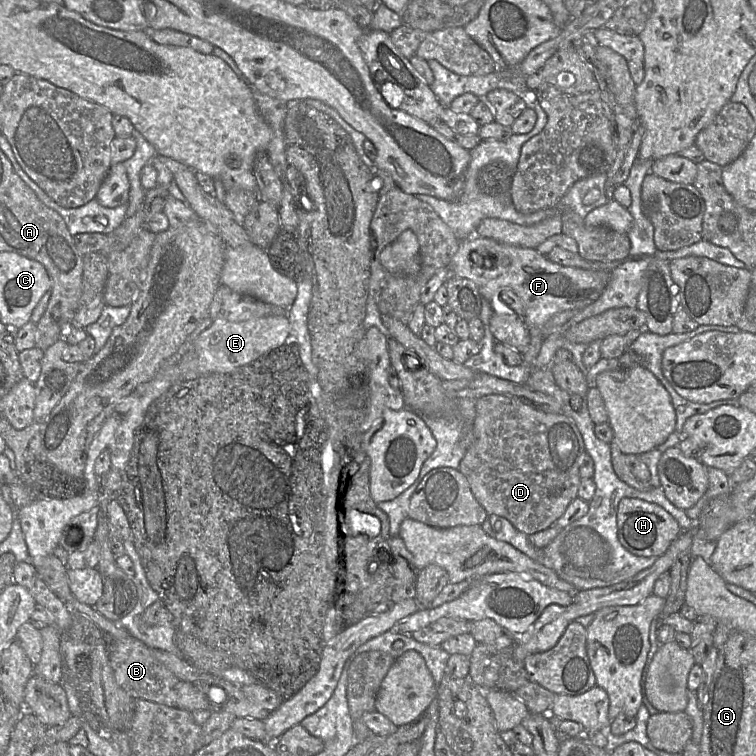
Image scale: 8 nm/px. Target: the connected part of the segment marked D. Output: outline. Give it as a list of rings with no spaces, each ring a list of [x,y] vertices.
[[[488,394],[475,400],[474,442],[460,462],[459,470],[469,482],[471,491],[488,515],[498,515],[507,519],[518,531],[528,535],[540,532],[554,525],[567,509],[568,505],[578,497],[577,492],[581,478],[579,476],[580,457],[585,453],[585,445],[574,421],[564,414],[546,413],[537,410],[516,397],[501,394]]]

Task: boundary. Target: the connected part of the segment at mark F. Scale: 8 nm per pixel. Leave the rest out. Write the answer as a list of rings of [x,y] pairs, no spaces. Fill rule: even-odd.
[[[477,235],[460,241],[459,248],[451,260],[449,270],[451,275],[473,281],[481,297],[490,303],[494,313],[515,313],[515,307],[510,307],[512,301],[510,298],[507,298],[509,296],[507,292],[500,294],[504,290],[514,292],[519,298],[519,301],[515,301],[514,303],[517,307],[520,307],[520,303],[522,303],[524,322],[528,327],[541,327],[547,320],[559,312],[565,310],[581,310],[592,304],[603,293],[611,275],[611,272],[608,271],[561,266],[550,261],[546,255],[541,255],[536,249],[509,245]],[[473,252],[478,253],[479,256],[483,258],[484,266],[479,266],[472,261],[471,254]]]

